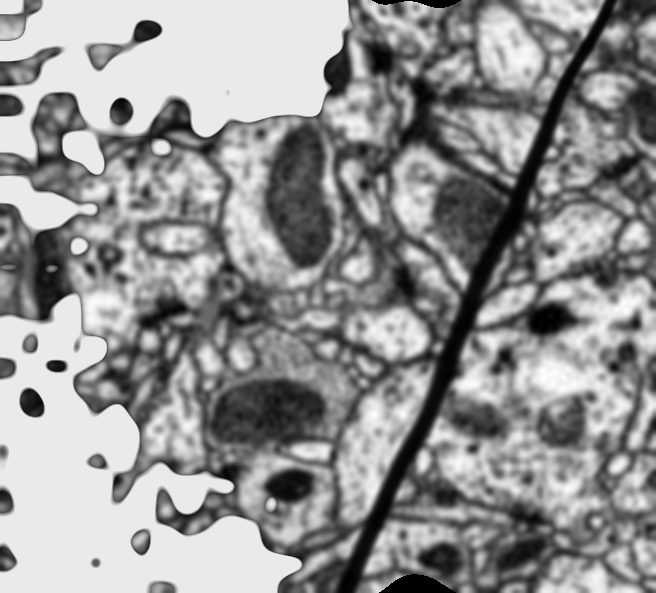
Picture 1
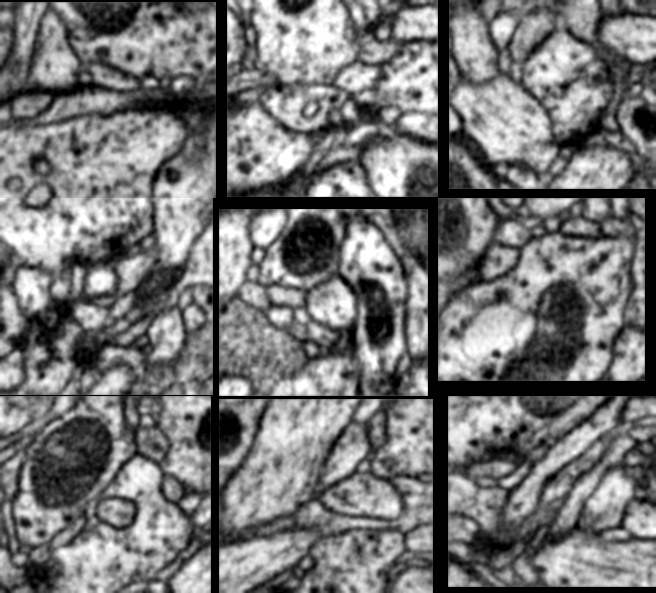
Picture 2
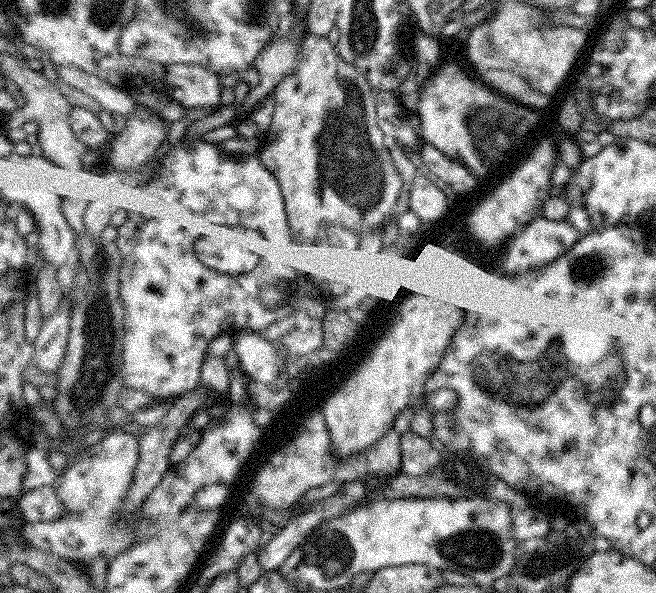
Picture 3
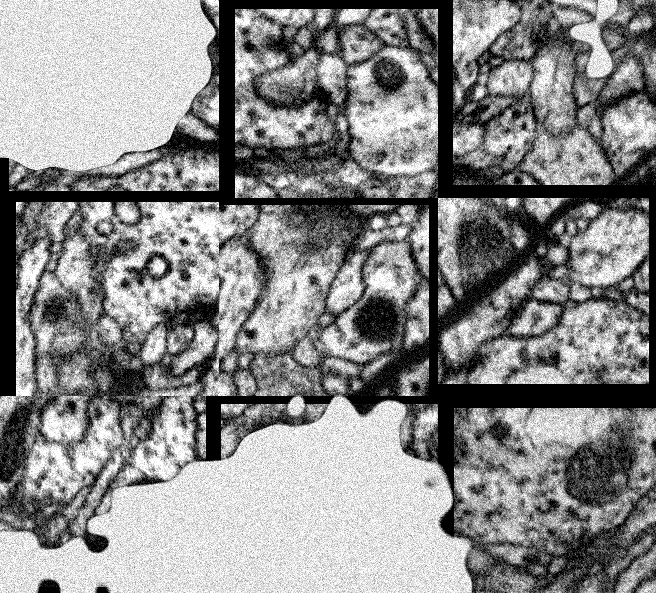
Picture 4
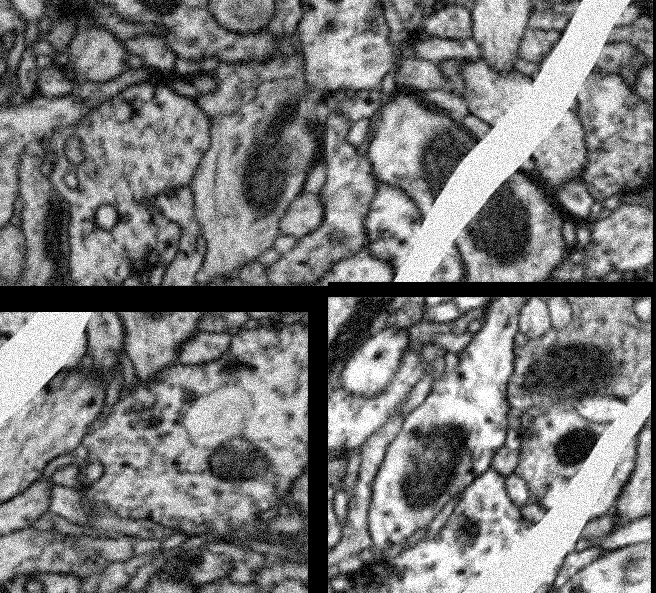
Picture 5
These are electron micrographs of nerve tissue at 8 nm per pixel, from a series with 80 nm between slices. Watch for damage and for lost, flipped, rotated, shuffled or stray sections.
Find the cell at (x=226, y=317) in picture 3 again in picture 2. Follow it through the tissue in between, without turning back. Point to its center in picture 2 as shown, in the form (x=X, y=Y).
(x=104, y=167)

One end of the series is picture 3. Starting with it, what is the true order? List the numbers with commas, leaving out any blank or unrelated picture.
3, 1, 5, 4, 2

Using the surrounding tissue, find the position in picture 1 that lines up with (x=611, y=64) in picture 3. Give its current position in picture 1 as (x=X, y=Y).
(x=569, y=148)

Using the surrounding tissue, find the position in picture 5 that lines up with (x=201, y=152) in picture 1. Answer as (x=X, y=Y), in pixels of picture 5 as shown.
(x=193, y=104)

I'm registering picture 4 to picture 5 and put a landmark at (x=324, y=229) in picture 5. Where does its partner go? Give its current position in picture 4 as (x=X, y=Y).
(x=372, y=304)

